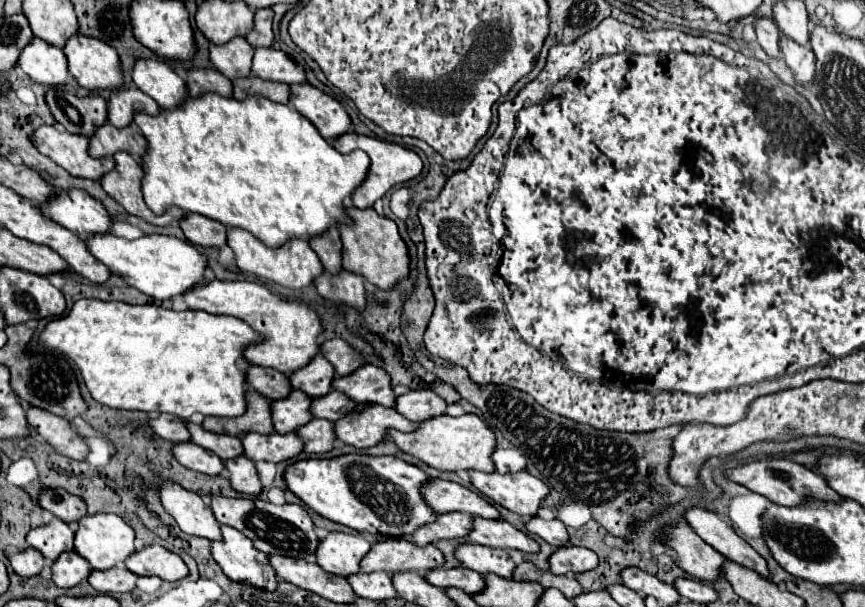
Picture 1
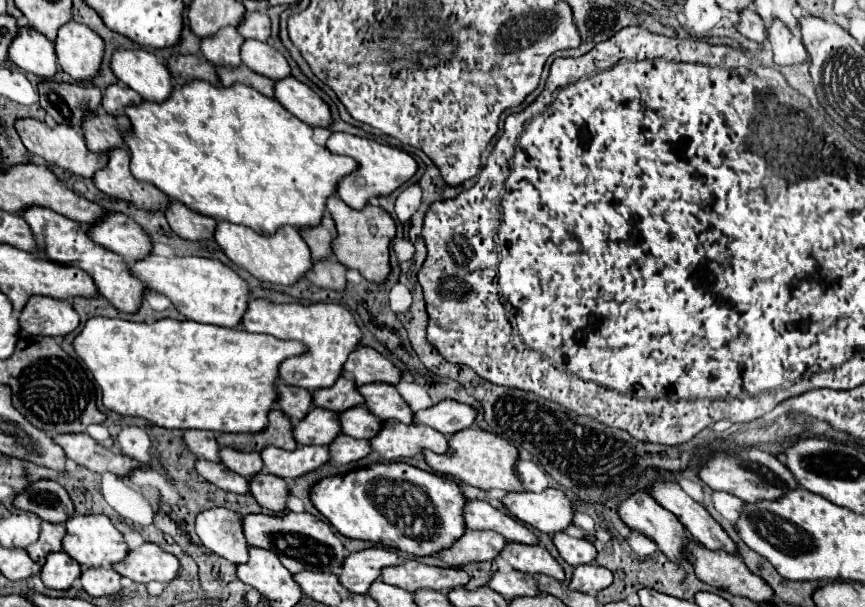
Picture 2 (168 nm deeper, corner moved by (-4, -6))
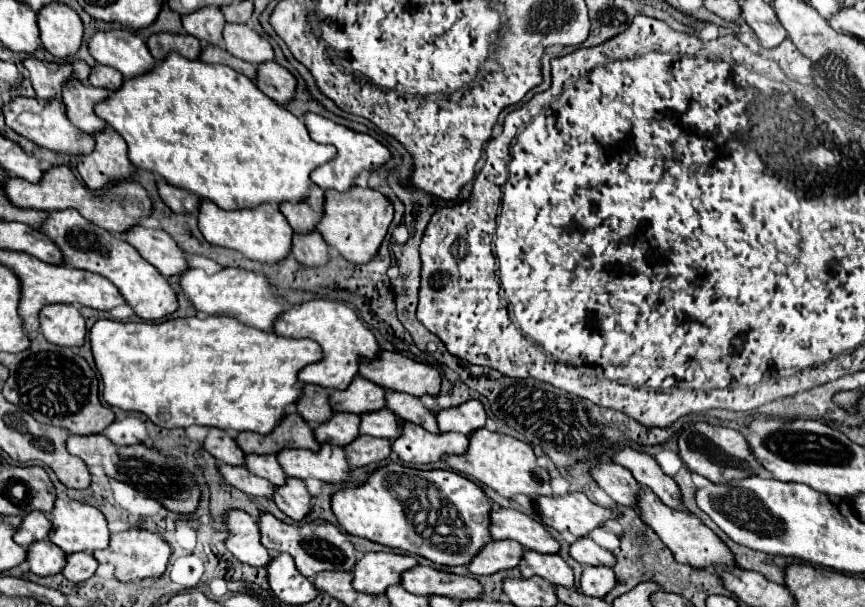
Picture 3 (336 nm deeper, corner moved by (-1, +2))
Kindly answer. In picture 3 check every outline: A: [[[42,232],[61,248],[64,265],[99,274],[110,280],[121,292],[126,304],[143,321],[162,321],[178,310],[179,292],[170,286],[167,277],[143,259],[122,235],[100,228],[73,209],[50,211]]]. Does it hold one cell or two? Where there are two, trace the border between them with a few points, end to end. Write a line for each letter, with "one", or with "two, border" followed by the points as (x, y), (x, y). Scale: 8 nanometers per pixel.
A: one

